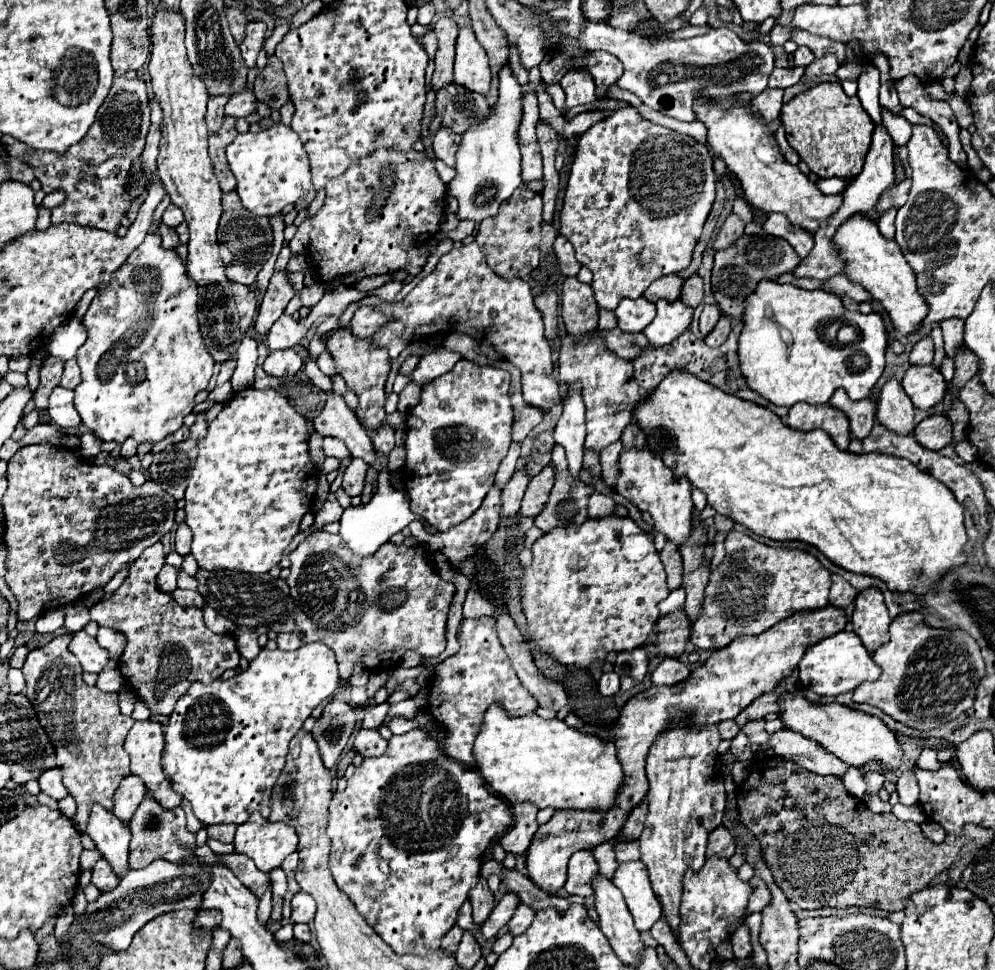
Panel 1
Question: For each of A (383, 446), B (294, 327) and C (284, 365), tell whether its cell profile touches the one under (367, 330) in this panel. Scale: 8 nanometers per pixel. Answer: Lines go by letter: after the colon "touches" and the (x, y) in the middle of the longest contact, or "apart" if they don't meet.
A: apart
B: apart
C: apart

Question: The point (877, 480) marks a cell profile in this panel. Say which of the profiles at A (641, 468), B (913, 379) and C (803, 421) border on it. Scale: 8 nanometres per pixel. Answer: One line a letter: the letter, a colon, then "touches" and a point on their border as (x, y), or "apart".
A: touches (668, 467)
B: apart
C: touches (815, 429)

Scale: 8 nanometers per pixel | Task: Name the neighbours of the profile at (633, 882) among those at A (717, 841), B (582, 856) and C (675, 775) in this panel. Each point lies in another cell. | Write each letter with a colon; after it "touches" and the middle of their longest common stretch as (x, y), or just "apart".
A: apart
B: apart
C: touches (651, 886)

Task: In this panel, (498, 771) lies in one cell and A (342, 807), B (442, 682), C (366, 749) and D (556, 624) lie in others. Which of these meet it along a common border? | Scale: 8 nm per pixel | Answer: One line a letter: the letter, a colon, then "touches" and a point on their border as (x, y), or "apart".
A: touches (503, 798)
B: touches (482, 724)
C: apart
D: apart

